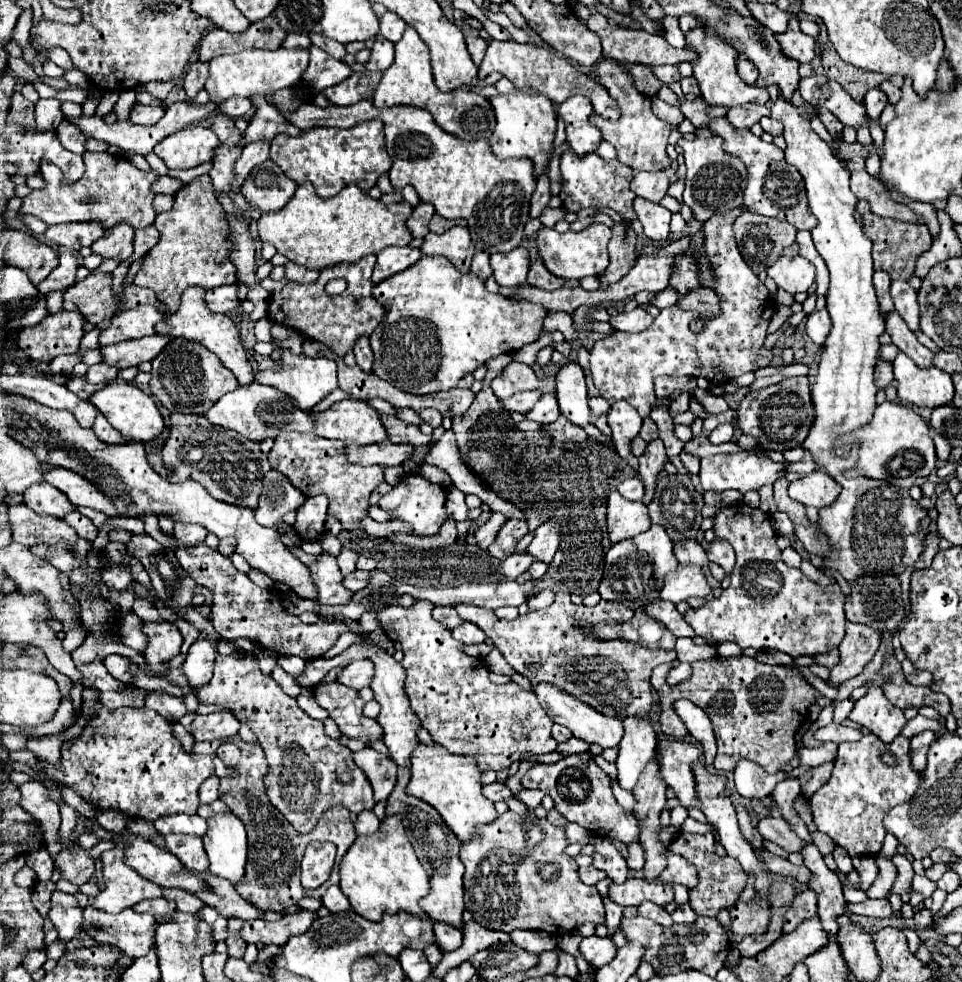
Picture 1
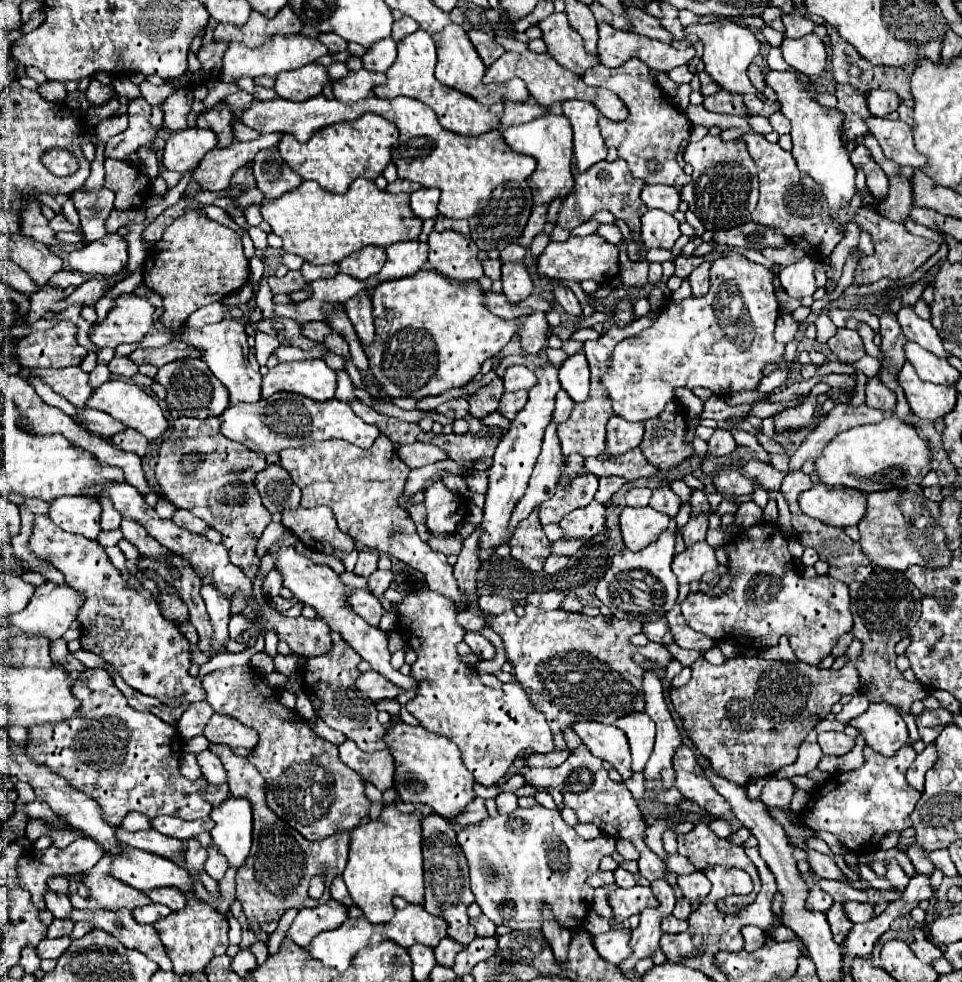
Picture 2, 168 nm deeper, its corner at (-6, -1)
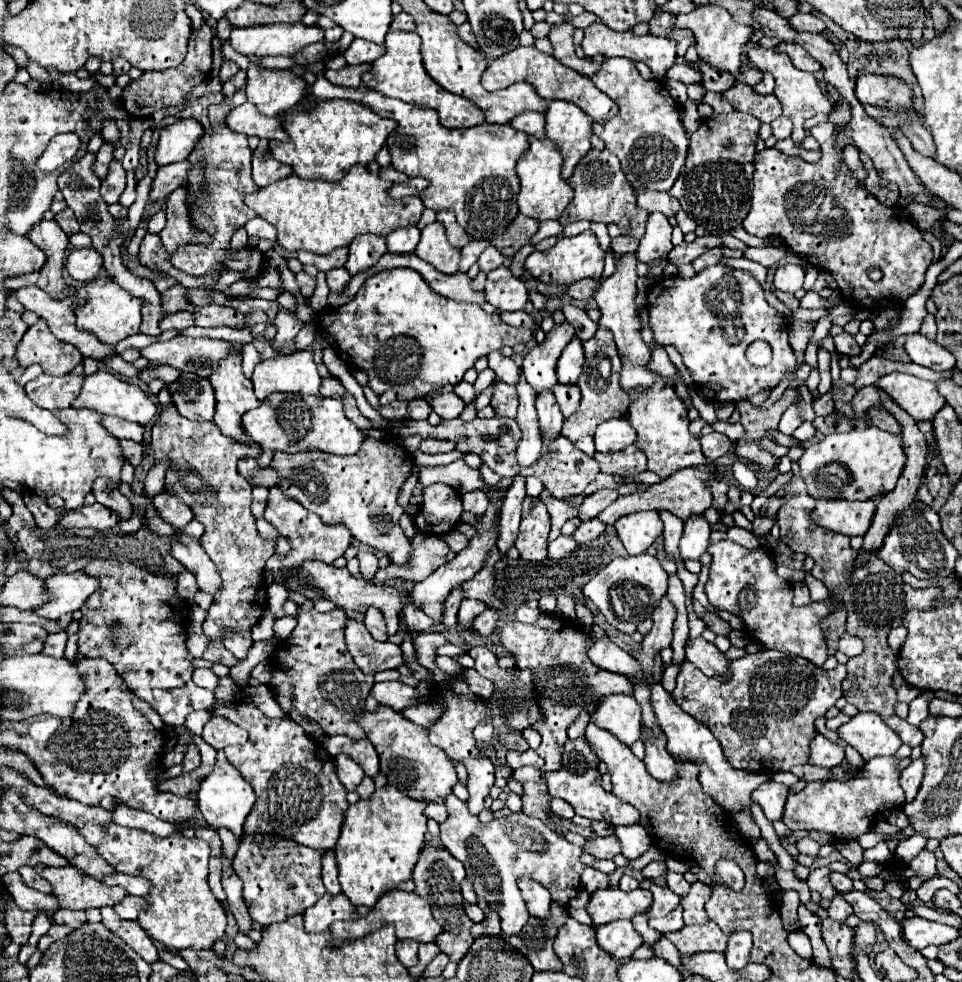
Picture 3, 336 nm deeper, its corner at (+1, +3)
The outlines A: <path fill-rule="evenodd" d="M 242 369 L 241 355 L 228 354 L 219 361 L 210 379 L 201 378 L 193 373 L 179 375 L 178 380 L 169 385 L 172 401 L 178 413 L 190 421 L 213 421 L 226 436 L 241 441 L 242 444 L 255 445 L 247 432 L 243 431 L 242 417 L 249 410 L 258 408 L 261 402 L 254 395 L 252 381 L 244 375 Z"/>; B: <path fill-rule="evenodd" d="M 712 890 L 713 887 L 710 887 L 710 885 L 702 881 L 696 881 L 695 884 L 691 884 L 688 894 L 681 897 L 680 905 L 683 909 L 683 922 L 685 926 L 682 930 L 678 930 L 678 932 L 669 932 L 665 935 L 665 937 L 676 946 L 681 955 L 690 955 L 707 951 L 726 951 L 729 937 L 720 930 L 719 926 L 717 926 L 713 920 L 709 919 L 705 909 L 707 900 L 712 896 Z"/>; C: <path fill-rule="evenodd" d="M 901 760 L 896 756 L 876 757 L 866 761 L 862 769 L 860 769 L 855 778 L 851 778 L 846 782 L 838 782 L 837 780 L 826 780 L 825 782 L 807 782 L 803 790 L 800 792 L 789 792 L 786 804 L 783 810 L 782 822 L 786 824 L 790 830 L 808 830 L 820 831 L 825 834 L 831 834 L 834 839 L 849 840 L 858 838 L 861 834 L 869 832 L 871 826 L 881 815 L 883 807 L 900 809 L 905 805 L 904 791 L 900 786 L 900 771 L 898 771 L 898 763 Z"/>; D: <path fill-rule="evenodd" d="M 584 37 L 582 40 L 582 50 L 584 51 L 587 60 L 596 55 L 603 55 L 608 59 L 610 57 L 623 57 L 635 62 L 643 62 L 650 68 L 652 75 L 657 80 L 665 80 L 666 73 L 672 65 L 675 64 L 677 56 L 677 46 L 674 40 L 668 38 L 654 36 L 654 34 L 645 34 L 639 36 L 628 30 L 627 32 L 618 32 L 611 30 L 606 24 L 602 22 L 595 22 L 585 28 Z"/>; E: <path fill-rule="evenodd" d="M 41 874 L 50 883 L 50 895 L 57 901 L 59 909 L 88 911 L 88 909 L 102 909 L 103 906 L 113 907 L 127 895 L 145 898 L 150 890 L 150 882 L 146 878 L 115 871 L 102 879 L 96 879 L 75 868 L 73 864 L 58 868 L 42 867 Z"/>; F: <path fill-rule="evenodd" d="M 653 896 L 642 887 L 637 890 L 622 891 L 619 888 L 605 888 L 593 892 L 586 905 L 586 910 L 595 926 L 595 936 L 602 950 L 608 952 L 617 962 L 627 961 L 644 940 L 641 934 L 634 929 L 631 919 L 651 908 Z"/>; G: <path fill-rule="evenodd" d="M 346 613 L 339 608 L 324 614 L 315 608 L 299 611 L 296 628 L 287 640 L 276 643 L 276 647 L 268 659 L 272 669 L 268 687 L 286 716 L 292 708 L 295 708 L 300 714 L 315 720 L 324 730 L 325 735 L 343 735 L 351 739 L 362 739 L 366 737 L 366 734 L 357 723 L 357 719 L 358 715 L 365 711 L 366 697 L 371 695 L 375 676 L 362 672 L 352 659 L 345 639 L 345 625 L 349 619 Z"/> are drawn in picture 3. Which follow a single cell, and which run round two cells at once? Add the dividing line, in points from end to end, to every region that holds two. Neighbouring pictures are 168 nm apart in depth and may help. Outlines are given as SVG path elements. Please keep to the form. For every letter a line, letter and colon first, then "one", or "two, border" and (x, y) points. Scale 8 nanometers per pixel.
A: two, border (209, 379), (215, 400), (213, 420)
B: two, border (708, 918), (704, 924), (685, 925)
C: one
D: one
E: two, border (99, 879), (101, 883), (106, 885), (117, 884), (127, 894)
F: two, border (630, 919), (618, 918), (595, 927)
G: one

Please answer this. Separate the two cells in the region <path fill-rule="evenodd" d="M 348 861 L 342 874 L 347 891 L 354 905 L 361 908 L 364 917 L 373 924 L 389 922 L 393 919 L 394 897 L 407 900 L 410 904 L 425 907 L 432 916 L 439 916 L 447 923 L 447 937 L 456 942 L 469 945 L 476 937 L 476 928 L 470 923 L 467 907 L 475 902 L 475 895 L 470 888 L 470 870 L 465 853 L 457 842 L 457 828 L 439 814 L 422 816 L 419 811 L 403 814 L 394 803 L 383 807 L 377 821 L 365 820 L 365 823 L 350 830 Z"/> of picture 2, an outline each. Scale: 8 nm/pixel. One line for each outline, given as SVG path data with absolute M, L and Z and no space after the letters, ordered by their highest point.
M394 803L383 807L377 821L365 820L365 823L350 830L348 861L342 874L347 891L354 905L361 908L364 917L373 924L389 922L393 919L395 908L392 904L394 897L407 900L410 904L423 905L425 899L424 865L422 855L422 813L419 811L403 814Z
M429 814L422 816L421 829L425 886L423 907L432 916L445 920L448 938L469 945L476 937L476 928L470 923L467 907L475 902L475 895L470 888L470 870L465 853L457 842L457 828L439 814Z

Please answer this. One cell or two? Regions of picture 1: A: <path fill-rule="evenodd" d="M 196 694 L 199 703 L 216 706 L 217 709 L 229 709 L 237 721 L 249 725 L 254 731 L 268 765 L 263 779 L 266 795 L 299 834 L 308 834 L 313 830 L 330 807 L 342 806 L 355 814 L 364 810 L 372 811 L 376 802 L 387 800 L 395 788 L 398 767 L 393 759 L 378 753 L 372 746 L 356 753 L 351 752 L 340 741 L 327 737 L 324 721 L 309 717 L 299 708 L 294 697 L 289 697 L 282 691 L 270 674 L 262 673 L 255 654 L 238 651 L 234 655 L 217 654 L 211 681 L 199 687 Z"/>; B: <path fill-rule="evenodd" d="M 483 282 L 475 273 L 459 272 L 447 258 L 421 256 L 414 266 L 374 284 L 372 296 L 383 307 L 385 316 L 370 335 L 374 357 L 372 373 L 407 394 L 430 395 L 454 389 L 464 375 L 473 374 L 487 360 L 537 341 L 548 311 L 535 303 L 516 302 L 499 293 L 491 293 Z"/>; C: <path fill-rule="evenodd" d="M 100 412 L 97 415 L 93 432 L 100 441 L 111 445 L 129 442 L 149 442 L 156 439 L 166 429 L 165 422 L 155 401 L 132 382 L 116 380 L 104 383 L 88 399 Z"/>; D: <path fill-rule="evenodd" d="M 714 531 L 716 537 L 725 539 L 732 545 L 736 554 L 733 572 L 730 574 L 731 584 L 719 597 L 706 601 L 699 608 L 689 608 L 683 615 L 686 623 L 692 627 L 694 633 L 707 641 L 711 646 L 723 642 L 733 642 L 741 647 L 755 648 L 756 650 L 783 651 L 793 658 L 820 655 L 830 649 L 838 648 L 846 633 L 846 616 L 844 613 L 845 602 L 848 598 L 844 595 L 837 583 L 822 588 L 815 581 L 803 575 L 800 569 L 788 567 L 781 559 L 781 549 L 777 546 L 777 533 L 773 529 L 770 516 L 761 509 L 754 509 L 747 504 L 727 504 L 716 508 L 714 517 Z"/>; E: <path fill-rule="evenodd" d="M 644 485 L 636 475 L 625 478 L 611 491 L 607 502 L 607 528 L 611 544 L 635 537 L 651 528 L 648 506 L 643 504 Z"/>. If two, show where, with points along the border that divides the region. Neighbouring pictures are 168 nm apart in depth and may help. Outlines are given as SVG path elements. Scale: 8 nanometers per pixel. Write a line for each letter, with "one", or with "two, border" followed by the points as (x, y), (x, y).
A: two, border (353, 752), (352, 760), (366, 777), (372, 789), (373, 798), (376, 801)
B: one
C: two, border (100, 413), (116, 428), (132, 441)
D: one
E: two, border (615, 490), (628, 500), (641, 501)

